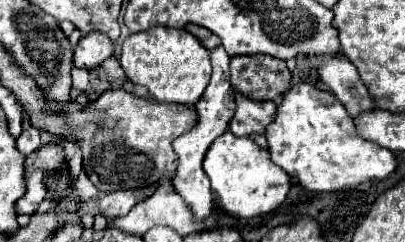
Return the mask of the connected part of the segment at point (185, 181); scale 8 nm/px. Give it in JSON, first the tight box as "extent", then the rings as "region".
{"extent":[173,45,235,219],"region":[[[223,45],[211,49],[211,65],[213,65],[213,75],[211,75],[211,83],[207,85],[203,97],[197,101],[197,115],[199,115],[199,123],[197,127],[193,127],[191,131],[183,133],[181,137],[177,137],[173,141],[173,149],[179,155],[179,167],[177,167],[177,175],[173,179],[173,187],[177,189],[177,193],[191,205],[193,213],[197,219],[205,219],[207,215],[211,215],[213,209],[213,193],[209,187],[209,177],[203,173],[201,163],[203,157],[209,149],[209,145],[227,131],[231,117],[235,115],[235,97],[233,97],[233,89],[227,77],[227,65],[229,65],[229,55],[225,53]]]}

